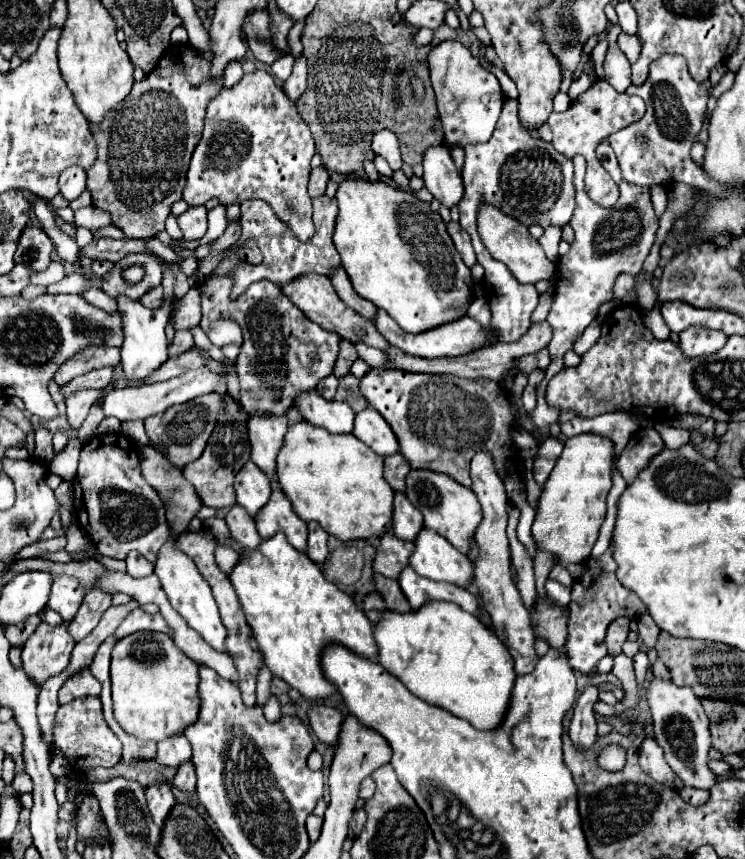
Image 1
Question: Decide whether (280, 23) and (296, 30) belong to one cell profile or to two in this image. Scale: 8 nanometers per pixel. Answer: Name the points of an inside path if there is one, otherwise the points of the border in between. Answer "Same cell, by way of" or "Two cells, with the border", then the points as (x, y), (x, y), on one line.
Two cells, with the border (288, 54), (288, 32), (290, 31), (290, 28), (292, 28), (292, 26), (295, 24), (295, 20)

